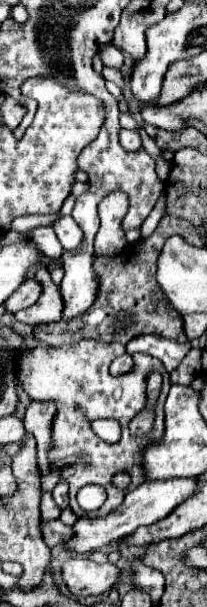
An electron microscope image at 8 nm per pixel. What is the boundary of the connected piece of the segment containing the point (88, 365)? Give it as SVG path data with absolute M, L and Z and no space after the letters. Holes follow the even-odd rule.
M81 338L73 344L61 344L61 346L47 346L39 344L37 348L25 348L17 354L17 382L23 386L23 390L29 394L31 400L37 402L53 402L57 406L55 418L51 422L51 448L47 452L47 460L51 468L59 472L59 482L69 484L69 506L79 518L103 518L111 510L117 508L117 504L123 502L125 494L145 482L145 470L141 468L143 452L147 450L149 442L157 444L159 438L163 438L165 432L165 412L163 404L169 392L169 372L163 368L161 360L149 356L149 354L133 354L133 370L121 376L113 376L109 372L111 362L119 356L119 352L125 352L125 346L119 342L103 342L97 338ZM157 370L163 376L163 388L161 396L157 400L155 408L155 426L149 432L149 436L133 438L129 434L129 420L145 406L145 386L147 376ZM79 406L79 408L77 408ZM97 418L113 418L121 424L121 438L115 444L109 444L101 440L93 428L91 422ZM69 452L75 456L83 454L85 462L77 462L71 466L57 468L55 462L69 458ZM115 472L129 472L131 474L131 486L127 490L117 490L111 486L111 476ZM85 484L99 484L107 490L105 504L95 512L83 512L75 500L75 494Z

